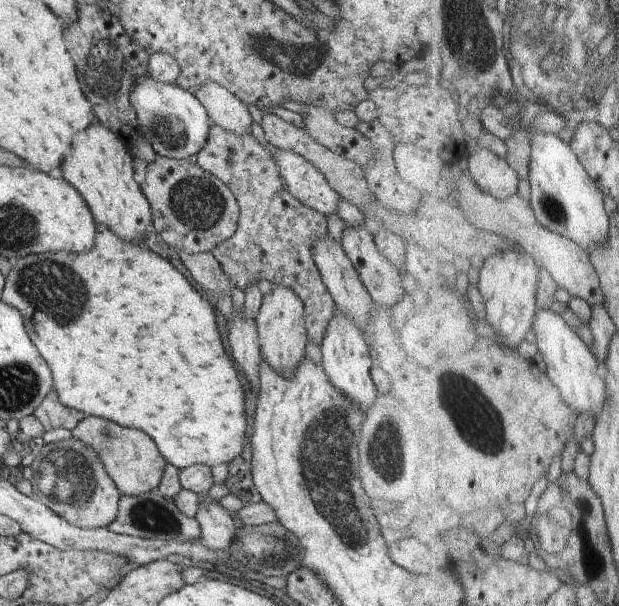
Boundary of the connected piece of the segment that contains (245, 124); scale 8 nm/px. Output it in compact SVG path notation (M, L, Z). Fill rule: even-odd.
M206 82L195 93L195 97L207 111L213 125L239 136L250 133L253 121L249 109L220 84Z

